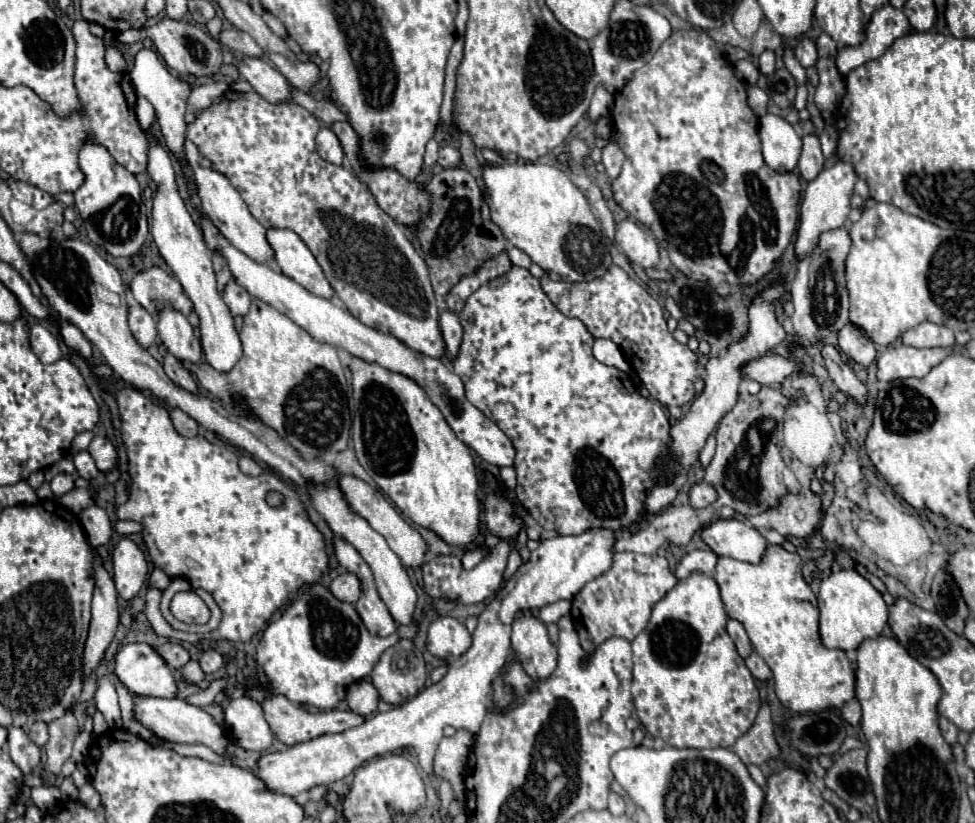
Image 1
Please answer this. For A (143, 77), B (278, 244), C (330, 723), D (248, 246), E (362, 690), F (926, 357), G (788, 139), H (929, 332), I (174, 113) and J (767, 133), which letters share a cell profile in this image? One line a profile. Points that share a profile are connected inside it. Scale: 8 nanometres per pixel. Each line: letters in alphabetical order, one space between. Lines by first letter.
A I
B
C
D
E
F
G J
H

